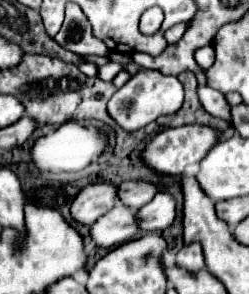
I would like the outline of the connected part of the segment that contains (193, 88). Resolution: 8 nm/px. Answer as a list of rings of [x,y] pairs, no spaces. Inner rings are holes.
[[[183,72],[179,74],[181,84],[185,86],[185,102],[183,108],[179,110],[179,114],[167,116],[169,118],[169,126],[183,126],[183,124],[207,124],[207,126],[215,126],[219,130],[227,130],[229,124],[225,120],[213,118],[211,114],[207,114],[197,98],[197,78],[191,72]]]

